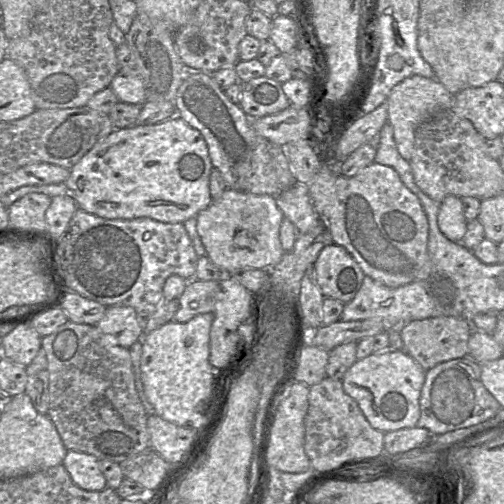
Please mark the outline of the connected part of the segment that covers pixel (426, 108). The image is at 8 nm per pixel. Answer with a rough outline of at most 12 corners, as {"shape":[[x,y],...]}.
{"shape":[[407,77],[386,100],[398,152],[412,158],[417,128],[454,95],[438,80]]}

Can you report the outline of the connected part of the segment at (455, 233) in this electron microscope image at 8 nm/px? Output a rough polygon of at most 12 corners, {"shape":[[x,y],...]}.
{"shape":[[448,195],[439,204],[438,225],[454,243],[467,231],[459,197]]}

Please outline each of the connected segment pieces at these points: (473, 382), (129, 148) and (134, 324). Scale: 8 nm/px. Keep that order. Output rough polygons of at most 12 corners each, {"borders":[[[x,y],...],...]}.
{"borders":[[[469,352],[426,370],[416,426],[477,425],[502,408]],[[179,116],[114,129],[70,169],[78,208],[183,223],[212,202]],[[130,306],[107,307],[96,326],[127,349],[143,337]]]}

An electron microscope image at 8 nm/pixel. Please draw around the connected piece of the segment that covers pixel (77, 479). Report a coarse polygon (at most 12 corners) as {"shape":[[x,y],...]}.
{"shape":[[67,451],[62,462],[72,481],[86,491],[103,491],[99,460]]}

